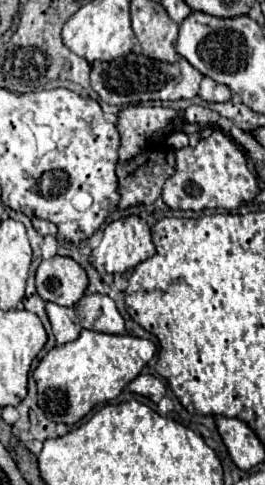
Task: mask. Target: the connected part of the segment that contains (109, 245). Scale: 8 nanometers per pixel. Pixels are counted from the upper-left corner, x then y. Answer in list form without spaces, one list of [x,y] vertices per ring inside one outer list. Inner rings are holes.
[[[126,216],[126,218],[110,222],[104,228],[100,244],[90,254],[90,264],[100,274],[116,274],[116,272],[124,274],[124,272],[132,270],[134,266],[138,266],[140,262],[144,262],[146,258],[150,258],[154,254],[154,250],[156,248],[152,244],[152,236],[150,236],[148,224],[142,218],[138,218],[138,216]]]

